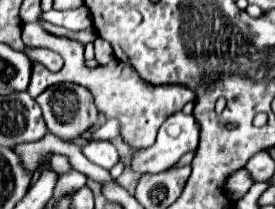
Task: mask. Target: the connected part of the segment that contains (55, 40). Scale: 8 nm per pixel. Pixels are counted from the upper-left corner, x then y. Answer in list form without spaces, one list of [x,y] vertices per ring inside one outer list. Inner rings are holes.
[[[24,24],[22,30],[22,40],[26,46],[34,46],[34,48],[48,48],[58,52],[64,58],[64,66],[60,72],[50,72],[41,64],[32,62],[32,84],[28,86],[28,94],[32,98],[40,96],[48,86],[52,84],[60,84],[60,82],[76,82],[86,86],[92,96],[94,102],[98,106],[98,110],[102,114],[106,114],[108,118],[118,118],[120,126],[122,126],[122,138],[124,142],[132,144],[134,148],[148,148],[154,144],[156,140],[156,132],[158,128],[164,124],[164,120],[176,112],[180,112],[188,102],[194,100],[194,92],[184,88],[184,86],[152,86],[148,84],[130,64],[124,64],[120,60],[112,60],[106,66],[96,66],[96,68],[88,68],[84,62],[84,46],[76,40],[70,38],[60,38],[60,36],[52,36],[48,32],[44,32],[38,24]]]

